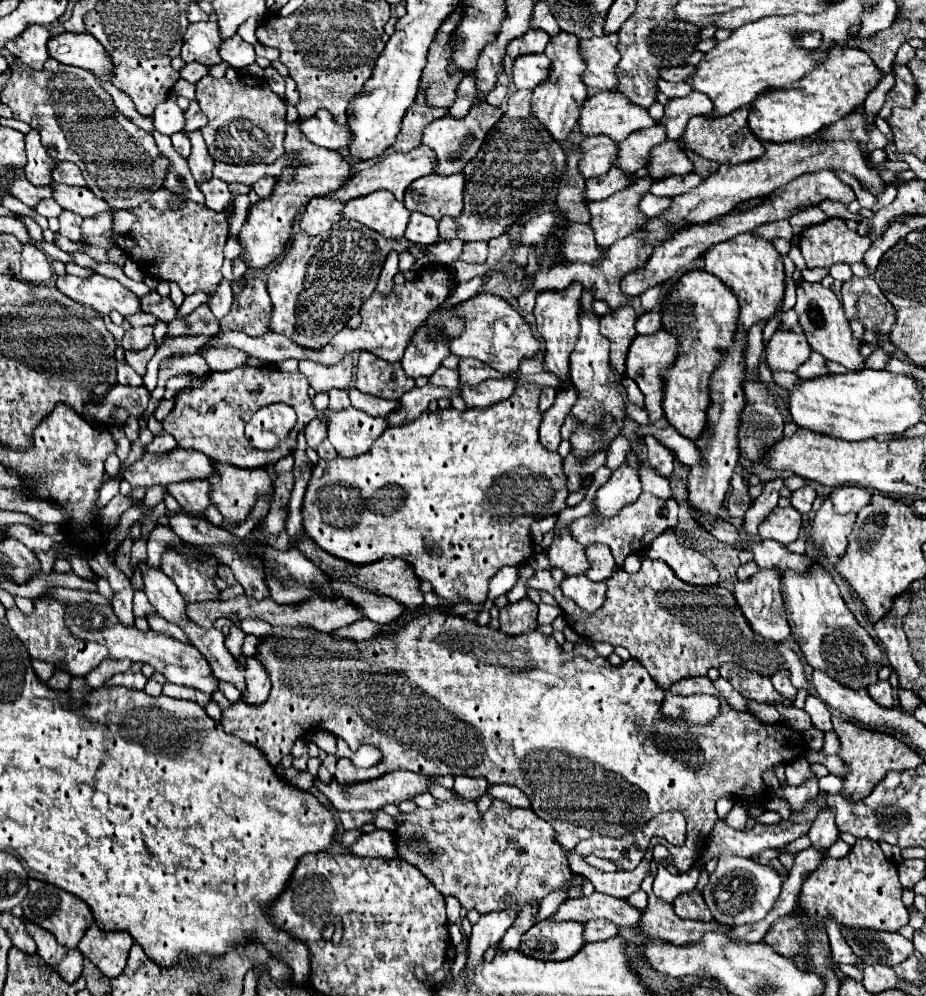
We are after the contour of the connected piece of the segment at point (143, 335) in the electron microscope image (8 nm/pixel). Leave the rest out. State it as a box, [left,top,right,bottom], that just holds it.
[122,326,152,350]

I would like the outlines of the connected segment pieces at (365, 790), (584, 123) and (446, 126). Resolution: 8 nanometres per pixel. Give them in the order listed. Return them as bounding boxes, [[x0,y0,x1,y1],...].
[[314,772,454,812],[580,92,656,142],[422,102,502,174]]

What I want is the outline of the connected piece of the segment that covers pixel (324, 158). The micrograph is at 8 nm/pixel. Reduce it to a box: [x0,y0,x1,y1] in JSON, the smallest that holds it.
[238,120,352,270]

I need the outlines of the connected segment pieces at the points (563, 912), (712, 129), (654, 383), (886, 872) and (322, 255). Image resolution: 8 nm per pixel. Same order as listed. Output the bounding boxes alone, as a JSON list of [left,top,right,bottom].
[[552,892,644,928],[680,106,764,164],[626,328,678,422],[764,840,908,958],[268,222,428,348]]

